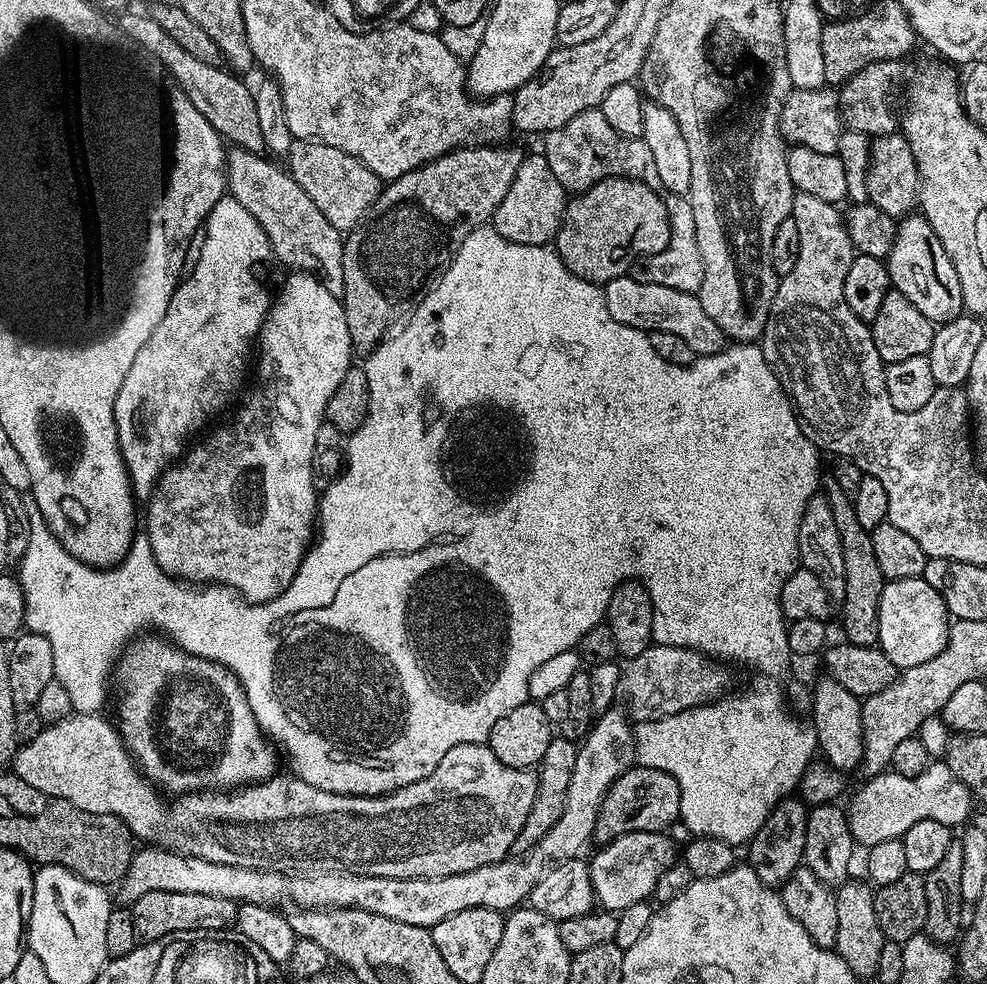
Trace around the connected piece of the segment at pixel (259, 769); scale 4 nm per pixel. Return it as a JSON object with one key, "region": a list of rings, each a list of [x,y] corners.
{"region":[[[137,638],[128,647],[125,648],[124,653],[120,655],[120,659],[116,662],[116,667],[114,669],[114,704],[116,700],[116,716],[114,715],[114,723],[120,733],[120,737],[124,740],[124,745],[128,747],[128,753],[132,755],[133,760],[136,761],[137,768],[144,773],[144,777],[147,780],[151,780],[153,784],[156,785],[157,789],[163,790],[168,794],[187,794],[189,792],[199,792],[201,790],[232,790],[237,786],[247,785],[249,782],[259,782],[261,780],[267,780],[269,776],[273,775],[277,771],[276,768],[276,756],[277,753],[274,751],[273,745],[269,743],[263,732],[261,732],[258,722],[254,718],[254,714],[250,710],[250,702],[244,696],[244,688],[240,684],[240,680],[230,669],[224,667],[222,664],[216,664],[212,660],[204,660],[200,656],[192,656],[188,652],[182,651],[182,649],[177,648],[175,644],[169,642],[164,638],[156,638],[160,640],[144,640],[148,638]]]}

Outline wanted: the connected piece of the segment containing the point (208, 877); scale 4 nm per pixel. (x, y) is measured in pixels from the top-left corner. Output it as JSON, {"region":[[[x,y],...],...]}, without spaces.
{"region":[[[623,707],[608,708],[604,713],[595,717],[594,723],[588,735],[584,737],[582,743],[576,750],[576,761],[574,762],[574,770],[570,774],[570,786],[566,790],[566,798],[562,806],[562,814],[558,814],[558,822],[554,822],[554,826],[550,826],[550,830],[546,830],[546,834],[529,852],[523,853],[519,858],[505,858],[498,862],[490,862],[490,866],[478,866],[478,870],[466,870],[466,874],[450,874],[449,876],[439,876],[438,878],[414,878],[407,880],[406,878],[378,878],[377,876],[359,876],[358,874],[350,874],[349,872],[321,872],[319,870],[311,874],[289,874],[287,872],[270,872],[267,868],[243,868],[242,866],[226,866],[222,862],[208,862],[206,858],[194,858],[193,856],[183,856],[181,852],[171,852],[168,848],[157,848],[155,846],[144,846],[133,855],[130,866],[126,870],[124,879],[119,881],[118,889],[120,888],[120,896],[125,905],[131,904],[138,898],[142,898],[142,894],[150,894],[150,890],[170,890],[178,894],[215,894],[217,898],[230,898],[240,904],[267,904],[269,906],[284,906],[280,904],[292,904],[288,906],[295,906],[297,909],[301,908],[353,908],[354,910],[370,910],[370,914],[382,914],[382,918],[394,918],[394,922],[410,922],[410,926],[422,926],[429,930],[432,929],[438,922],[442,922],[442,918],[450,918],[450,914],[458,914],[458,910],[474,910],[475,908],[489,908],[495,912],[509,913],[513,908],[521,907],[527,901],[530,890],[534,890],[534,886],[538,886],[538,882],[542,882],[542,878],[550,870],[554,870],[554,866],[558,866],[567,860],[577,859],[581,855],[580,851],[588,844],[588,839],[593,839],[596,822],[598,820],[598,810],[602,806],[602,802],[606,798],[606,794],[610,790],[610,786],[616,779],[620,777],[620,773],[625,772],[628,768],[633,767],[634,764],[634,728],[630,723],[629,717],[626,715]]]}

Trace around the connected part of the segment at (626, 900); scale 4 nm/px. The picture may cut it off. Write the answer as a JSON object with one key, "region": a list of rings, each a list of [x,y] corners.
{"region":[[[627,832],[597,849],[588,864],[592,895],[603,911],[617,914],[634,902],[648,900],[658,878],[678,860],[678,848],[664,832]]]}

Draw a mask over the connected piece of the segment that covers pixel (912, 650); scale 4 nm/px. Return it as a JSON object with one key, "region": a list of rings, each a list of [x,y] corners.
{"region":[[[915,576],[885,583],[878,606],[878,647],[890,662],[894,662],[897,670],[919,666],[921,662],[930,662],[934,654],[942,654],[948,641],[949,627],[946,602],[942,602],[942,594],[938,594],[930,582]]]}

